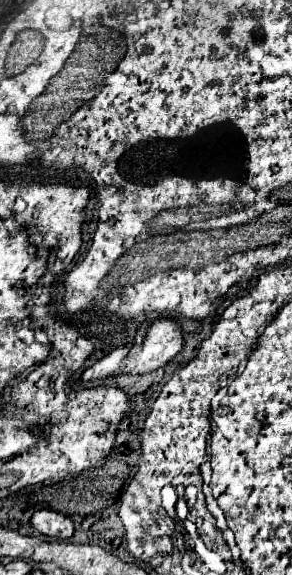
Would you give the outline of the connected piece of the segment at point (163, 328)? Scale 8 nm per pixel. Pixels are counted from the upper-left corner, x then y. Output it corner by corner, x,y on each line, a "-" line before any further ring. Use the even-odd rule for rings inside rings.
160,319
148,325
142,325
136,333
134,343
124,357
124,367
114,371
114,375
130,373
142,375
156,371
166,365
182,349
182,331
180,325
172,319

